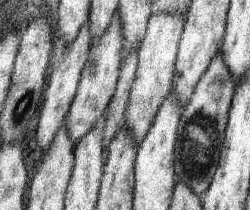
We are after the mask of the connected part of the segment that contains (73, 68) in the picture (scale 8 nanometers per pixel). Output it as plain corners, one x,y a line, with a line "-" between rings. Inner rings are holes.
88,26
80,29
75,40
65,47
65,51
55,71
49,76
46,90
44,91
44,102
42,110
38,116
38,127
36,129
37,153
44,157
52,147
53,140
56,139
57,132
64,127
68,117
69,108
75,99
76,89
79,87
80,73
88,61
88,52
91,51
92,39
88,35

